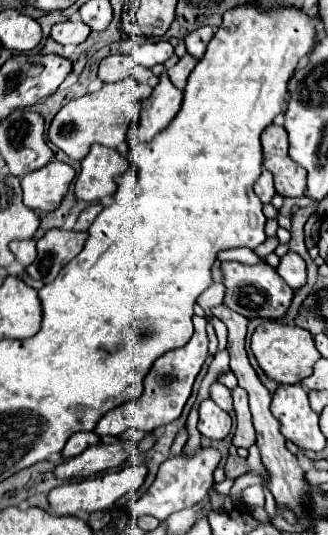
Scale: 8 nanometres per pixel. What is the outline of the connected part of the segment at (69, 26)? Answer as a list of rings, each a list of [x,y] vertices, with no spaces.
[[[64,21],[64,23],[56,23],[52,25],[50,37],[60,43],[60,45],[78,45],[82,41],[86,41],[90,33],[90,27],[86,27],[84,23],[74,23],[74,21]]]

